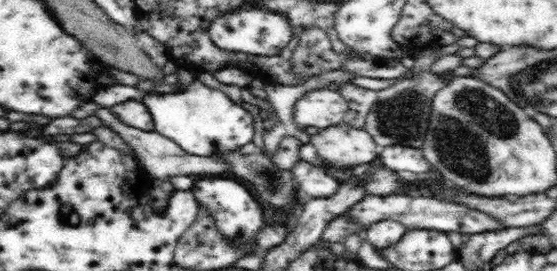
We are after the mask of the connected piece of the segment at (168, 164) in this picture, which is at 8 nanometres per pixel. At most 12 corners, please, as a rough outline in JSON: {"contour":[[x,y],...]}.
{"contour":[[96,116],[133,148],[153,179],[223,175],[229,162],[191,155],[154,129]]}

